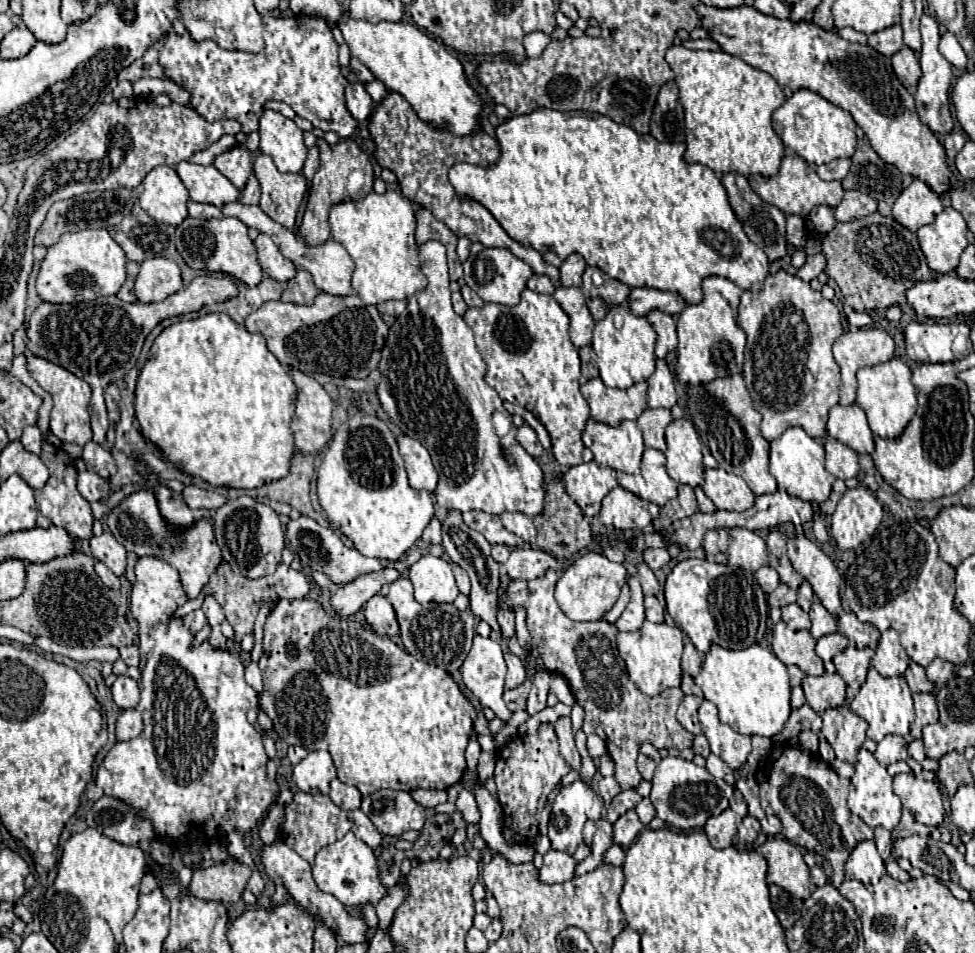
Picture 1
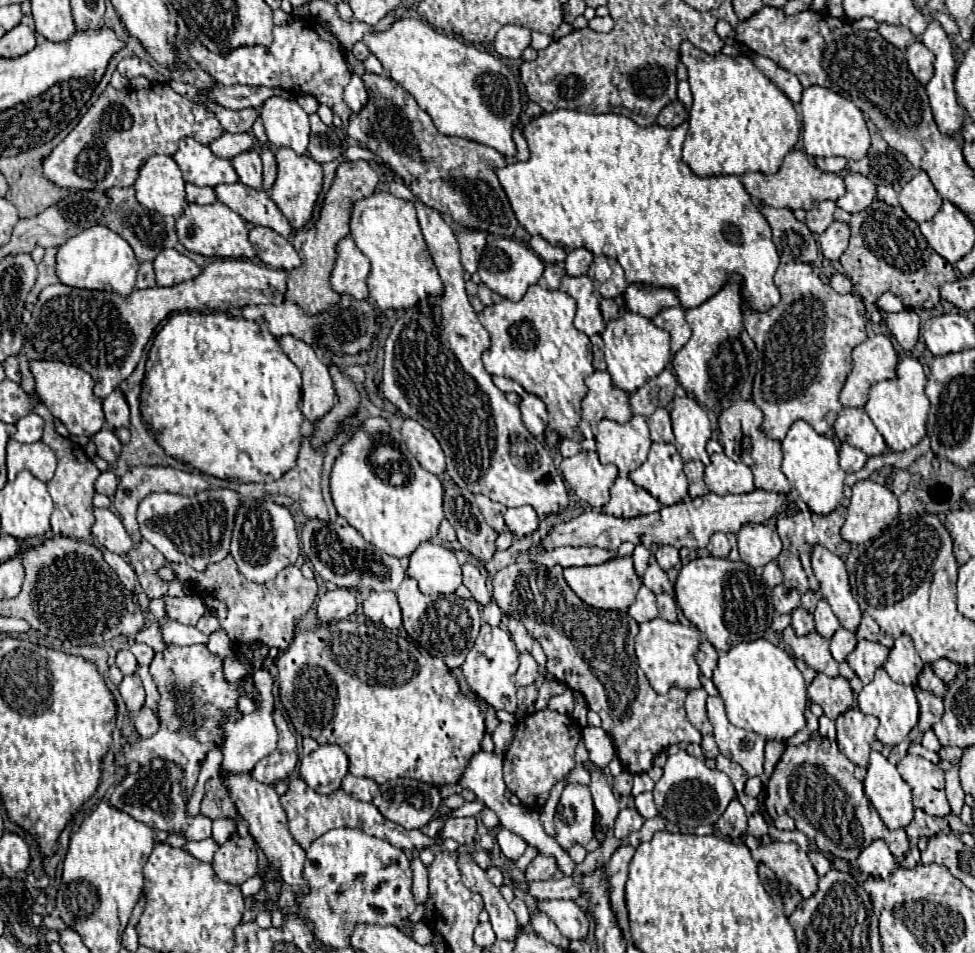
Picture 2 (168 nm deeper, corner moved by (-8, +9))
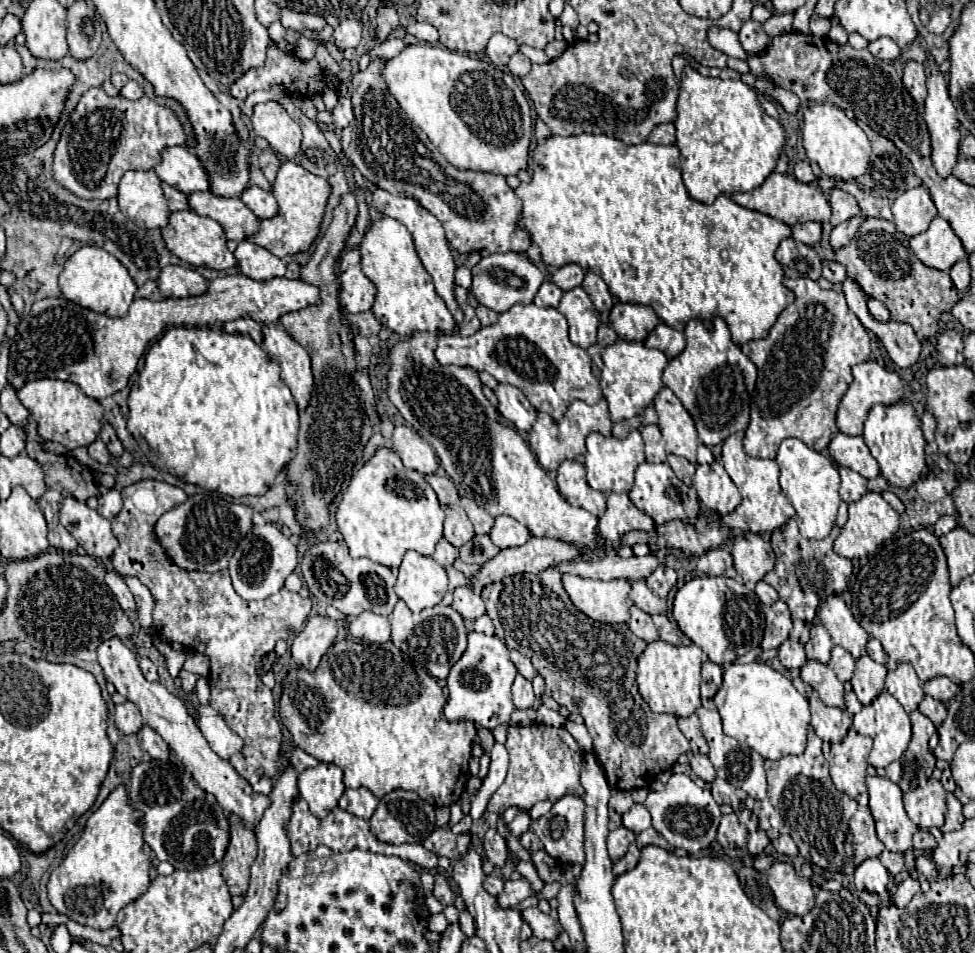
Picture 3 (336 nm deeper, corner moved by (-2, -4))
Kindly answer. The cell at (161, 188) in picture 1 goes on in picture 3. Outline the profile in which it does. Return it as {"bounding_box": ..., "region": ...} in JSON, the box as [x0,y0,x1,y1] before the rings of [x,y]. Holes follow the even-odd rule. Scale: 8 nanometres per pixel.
{"bounding_box":[119,169,169,229],"region":[[[153,169],[127,171],[119,181],[119,209],[143,229],[167,225],[169,207],[161,191],[161,179]]]}

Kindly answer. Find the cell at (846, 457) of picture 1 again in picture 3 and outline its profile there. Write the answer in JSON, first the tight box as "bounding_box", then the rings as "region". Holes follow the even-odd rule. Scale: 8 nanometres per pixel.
{"bounding_box":[839,467,867,503],"region":[[[839,467],[839,475],[841,475],[841,491],[839,493],[845,503],[859,501],[867,493],[867,479],[861,477],[859,473],[855,473],[847,467]]]}

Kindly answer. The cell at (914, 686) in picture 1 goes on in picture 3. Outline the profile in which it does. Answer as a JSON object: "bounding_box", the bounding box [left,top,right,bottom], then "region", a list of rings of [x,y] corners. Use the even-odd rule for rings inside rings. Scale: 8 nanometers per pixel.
{"bounding_box":[919,695,947,727],"region":[[[929,695],[923,699],[923,703],[919,705],[919,711],[925,715],[925,717],[929,717],[933,723],[935,723],[935,727],[939,727],[943,721],[945,721],[945,717],[947,717],[947,707],[941,703],[941,701],[935,701],[935,699],[931,699]]]}

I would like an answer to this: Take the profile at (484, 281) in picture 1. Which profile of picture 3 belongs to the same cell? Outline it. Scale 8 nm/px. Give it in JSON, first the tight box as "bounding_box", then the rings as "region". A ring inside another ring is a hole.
{"bounding_box":[471,253,543,313],"region":[[[495,253],[495,255],[487,255],[483,257],[473,269],[473,285],[471,285],[471,293],[473,297],[485,305],[491,311],[503,313],[509,307],[513,307],[515,303],[527,305],[533,301],[535,293],[539,291],[541,283],[543,283],[543,273],[527,259],[527,255],[523,253]]]}

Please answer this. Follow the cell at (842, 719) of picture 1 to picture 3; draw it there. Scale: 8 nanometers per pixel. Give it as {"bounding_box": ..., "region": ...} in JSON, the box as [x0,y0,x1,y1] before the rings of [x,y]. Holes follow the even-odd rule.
{"bounding_box":[831,729,871,799],"region":[[[851,729],[845,741],[831,745],[831,779],[835,787],[855,799],[867,791],[865,769],[867,755],[871,751],[871,739]]]}

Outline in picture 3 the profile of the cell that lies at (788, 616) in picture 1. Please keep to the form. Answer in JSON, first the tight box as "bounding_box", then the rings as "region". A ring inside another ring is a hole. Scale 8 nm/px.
{"bounding_box":[777,639,807,669],"region":[[[787,639],[787,643],[783,643],[783,645],[779,647],[777,657],[779,657],[781,665],[787,667],[787,669],[801,669],[801,667],[807,663],[803,645],[797,643],[797,641],[793,641],[793,639]]]}

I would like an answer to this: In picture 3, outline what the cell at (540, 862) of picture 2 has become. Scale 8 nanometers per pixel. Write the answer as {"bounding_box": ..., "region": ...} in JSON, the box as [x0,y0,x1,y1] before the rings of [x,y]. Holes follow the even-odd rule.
{"bounding_box":[495,879,533,909],"region":[[[507,879],[503,883],[503,891],[501,895],[497,895],[495,903],[499,909],[515,909],[515,905],[519,905],[523,899],[531,897],[533,895],[533,887],[527,879],[517,879],[517,881],[511,881]]]}

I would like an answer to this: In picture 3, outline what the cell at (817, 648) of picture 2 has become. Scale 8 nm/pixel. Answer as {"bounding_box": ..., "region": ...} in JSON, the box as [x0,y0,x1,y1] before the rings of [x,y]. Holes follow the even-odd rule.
{"bounding_box":[801,661,845,709],"region":[[[807,661],[801,667],[801,679],[819,693],[825,705],[845,709],[845,689],[833,669],[817,661]]]}

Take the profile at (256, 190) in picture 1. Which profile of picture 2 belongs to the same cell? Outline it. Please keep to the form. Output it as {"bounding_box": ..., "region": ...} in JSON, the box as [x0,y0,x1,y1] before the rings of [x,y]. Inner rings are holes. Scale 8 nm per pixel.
{"bounding_box":[261,150,277,190],"region":[[[263,150],[261,152],[261,160],[263,160],[263,190],[271,190],[273,182],[275,182],[275,174],[277,174],[277,162],[273,156],[273,150]]]}

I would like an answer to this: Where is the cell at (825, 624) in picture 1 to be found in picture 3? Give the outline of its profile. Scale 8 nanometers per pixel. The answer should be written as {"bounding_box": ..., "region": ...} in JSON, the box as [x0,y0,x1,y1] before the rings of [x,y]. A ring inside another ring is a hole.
{"bounding_box":[805,625,833,663],"region":[[[813,625],[811,627],[811,639],[805,645],[807,659],[809,661],[819,661],[819,663],[829,663],[831,649],[833,649],[833,643],[831,643],[831,637],[829,637],[827,629],[823,625]]]}

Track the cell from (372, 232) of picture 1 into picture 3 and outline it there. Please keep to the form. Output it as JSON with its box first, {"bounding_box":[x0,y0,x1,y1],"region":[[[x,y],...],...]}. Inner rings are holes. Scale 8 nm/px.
{"bounding_box":[361,217,455,335],"region":[[[383,217],[367,229],[361,245],[363,273],[375,283],[377,297],[373,303],[375,317],[399,335],[413,335],[419,331],[441,331],[445,335],[455,331],[455,319],[445,301],[435,293],[431,275],[417,257],[413,237],[405,225],[391,217]]]}

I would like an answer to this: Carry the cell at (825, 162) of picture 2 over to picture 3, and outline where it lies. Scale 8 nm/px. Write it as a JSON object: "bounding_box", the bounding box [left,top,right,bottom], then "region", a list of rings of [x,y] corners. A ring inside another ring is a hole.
{"bounding_box":[794,161,817,183],"region":[[[799,161],[795,165],[794,174],[796,179],[803,183],[816,183],[817,176],[811,169],[810,164],[807,161]]]}

